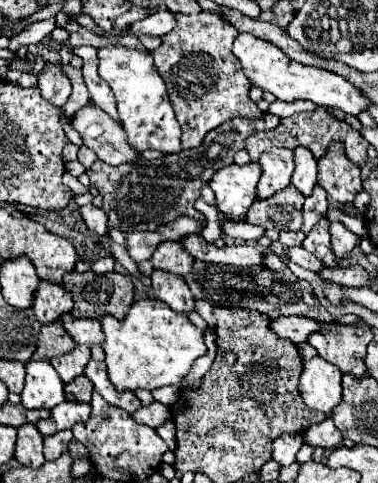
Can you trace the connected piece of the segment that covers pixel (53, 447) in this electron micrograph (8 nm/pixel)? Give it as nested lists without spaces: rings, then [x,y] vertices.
[[[71,430],[55,432],[55,436],[45,436],[45,458],[55,460],[63,452],[67,452],[67,444],[71,442],[71,438],[73,438]]]

